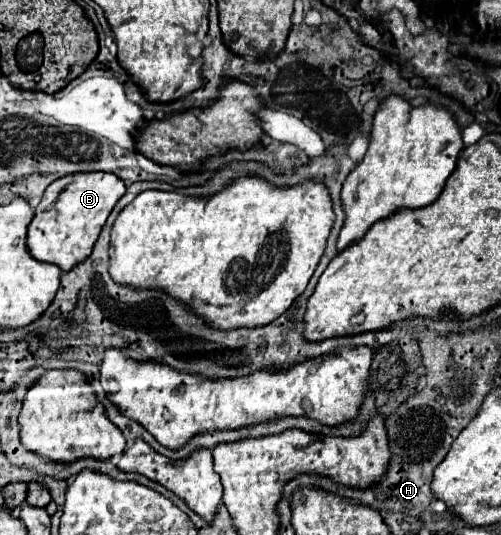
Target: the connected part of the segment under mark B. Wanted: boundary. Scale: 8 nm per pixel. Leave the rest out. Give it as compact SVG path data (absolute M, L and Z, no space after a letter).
M74 172L74 174L66 174L54 180L46 188L40 204L36 206L36 216L28 226L28 252L40 262L52 262L60 266L64 272L70 270L74 264L82 262L84 256L90 256L94 240L98 238L110 210L122 198L124 192L126 192L124 182L116 174L110 174L110 172Z

